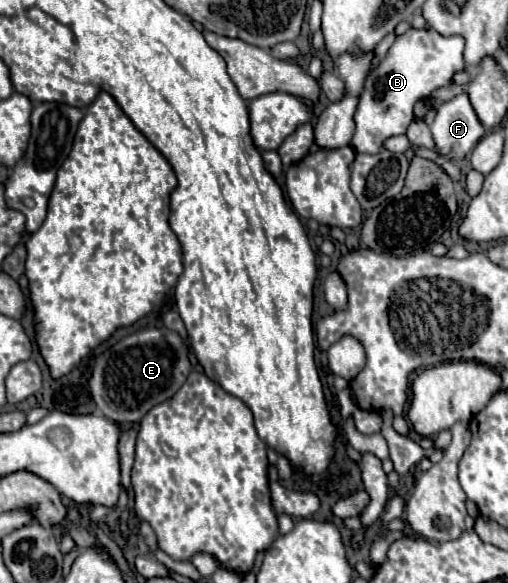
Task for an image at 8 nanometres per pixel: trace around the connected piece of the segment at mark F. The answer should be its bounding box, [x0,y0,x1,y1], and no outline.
[431,93,485,161]

